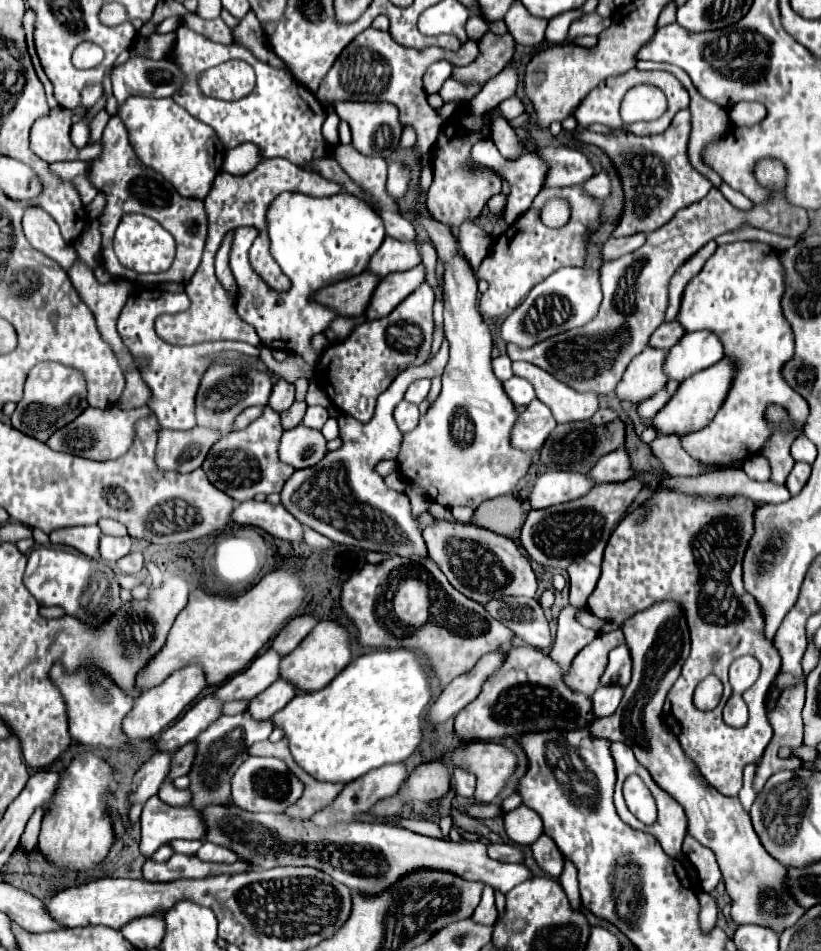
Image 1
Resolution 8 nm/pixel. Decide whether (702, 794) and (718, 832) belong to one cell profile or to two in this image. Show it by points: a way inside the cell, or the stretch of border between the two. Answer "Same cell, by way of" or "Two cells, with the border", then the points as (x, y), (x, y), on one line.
Same cell, by way of (711, 802)

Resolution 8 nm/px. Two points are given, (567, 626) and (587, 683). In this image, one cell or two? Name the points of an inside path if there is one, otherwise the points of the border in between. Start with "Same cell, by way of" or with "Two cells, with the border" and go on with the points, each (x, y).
Two cells, with the border (568, 668), (571, 666), (575, 656), (590, 644), (596, 636), (599, 636), (599, 633)

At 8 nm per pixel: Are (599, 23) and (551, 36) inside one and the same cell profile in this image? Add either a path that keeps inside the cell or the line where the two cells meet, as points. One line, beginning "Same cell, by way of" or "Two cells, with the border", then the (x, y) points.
Two cells, with the border (567, 42), (567, 35), (571, 23), (575, 19), (584, 16)

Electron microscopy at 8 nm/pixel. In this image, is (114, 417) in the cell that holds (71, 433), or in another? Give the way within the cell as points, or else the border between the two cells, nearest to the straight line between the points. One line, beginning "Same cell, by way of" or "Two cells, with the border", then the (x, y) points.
Same cell, by way of (93, 425)

